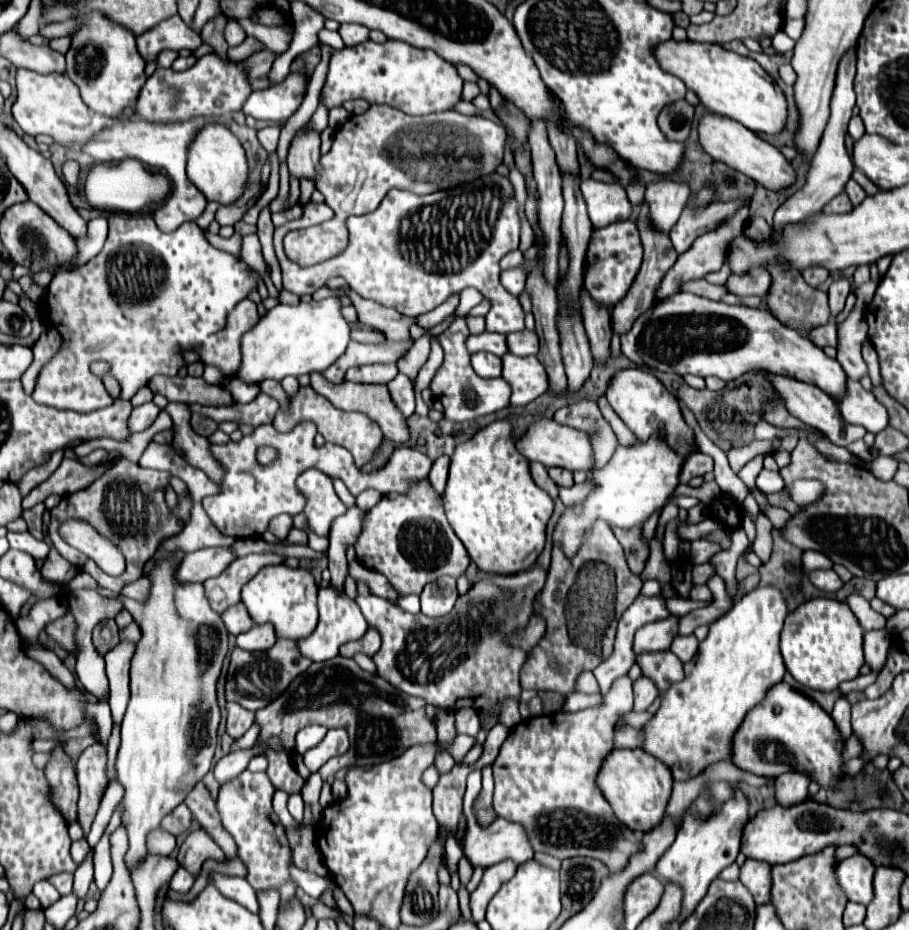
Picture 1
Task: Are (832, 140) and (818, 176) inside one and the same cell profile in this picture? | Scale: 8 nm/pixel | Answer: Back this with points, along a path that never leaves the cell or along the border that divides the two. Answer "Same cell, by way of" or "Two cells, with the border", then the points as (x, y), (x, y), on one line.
Same cell, by way of (828, 158)

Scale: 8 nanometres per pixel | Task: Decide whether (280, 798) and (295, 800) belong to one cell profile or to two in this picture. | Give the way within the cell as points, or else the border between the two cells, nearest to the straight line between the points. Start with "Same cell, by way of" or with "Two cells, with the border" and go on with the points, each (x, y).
Two cells, with the border (290, 795), (288, 799), (288, 809), (291, 813), (291, 816), (294, 818), (294, 821), (297, 821), (298, 823)

